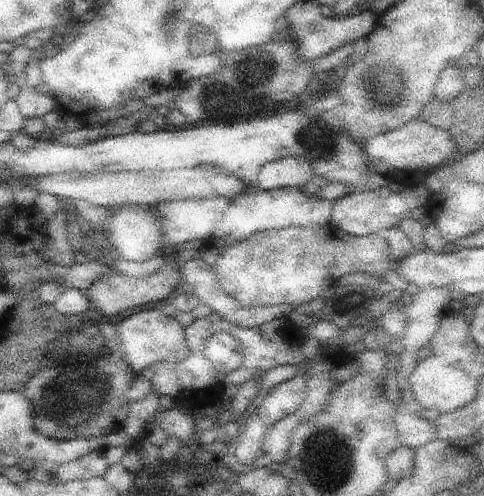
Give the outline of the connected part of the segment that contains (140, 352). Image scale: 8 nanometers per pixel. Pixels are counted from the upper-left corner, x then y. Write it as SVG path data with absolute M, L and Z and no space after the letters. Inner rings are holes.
M159 309L136 312L122 320L117 330L124 356L137 375L141 375L144 369L159 365L161 362L184 362L190 356L185 328L174 317L167 316Z

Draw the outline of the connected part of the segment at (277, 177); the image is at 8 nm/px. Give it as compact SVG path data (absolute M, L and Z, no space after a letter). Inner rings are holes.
M291 156L284 160L275 160L264 166L259 172L255 185L262 190L274 190L286 187L304 188L314 175L310 162L304 158Z

